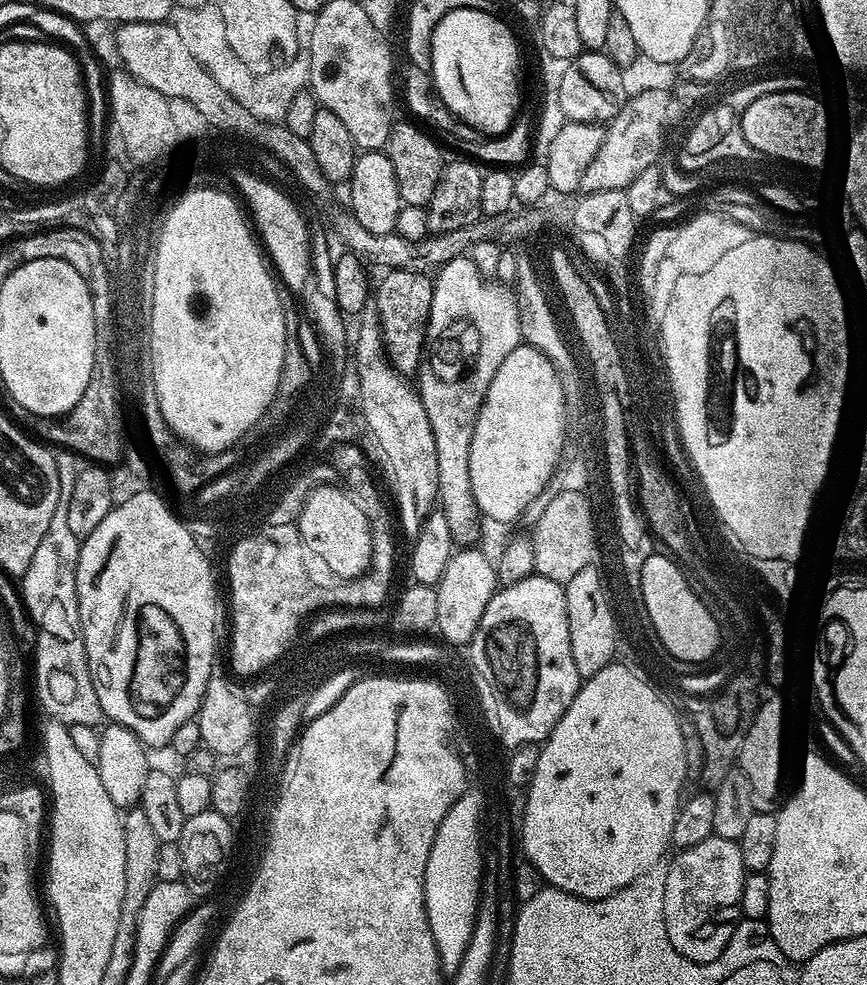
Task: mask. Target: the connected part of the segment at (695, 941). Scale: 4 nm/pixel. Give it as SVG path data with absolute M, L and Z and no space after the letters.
M713 834L698 846L677 851L664 874L664 925L666 934L686 959L699 964L714 962L730 942L742 919L740 903L746 869L735 840Z

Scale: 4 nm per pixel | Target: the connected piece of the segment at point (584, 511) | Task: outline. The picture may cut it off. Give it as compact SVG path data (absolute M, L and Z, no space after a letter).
M565 490L557 491L557 496L552 496L544 504L544 509L540 512L540 517L536 520L536 525L530 531L530 539L532 541L532 550L534 554L534 572L537 576L545 576L557 582L565 582L570 578L576 577L576 568L584 565L588 561L590 554L593 553L592 528L589 528L589 519L593 516L593 509L589 501L578 500L577 495L569 495Z

